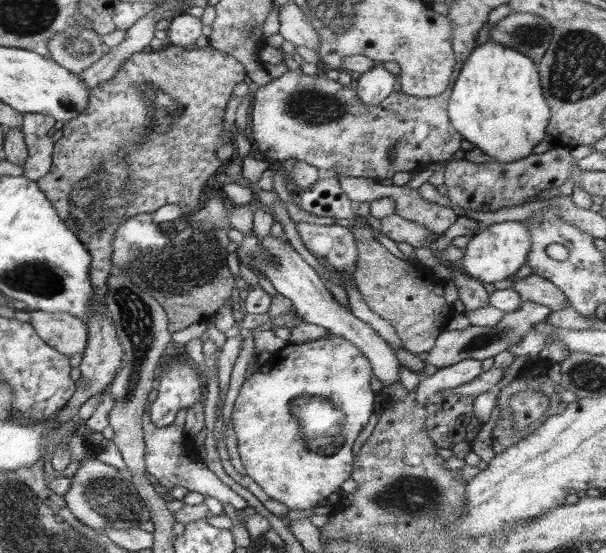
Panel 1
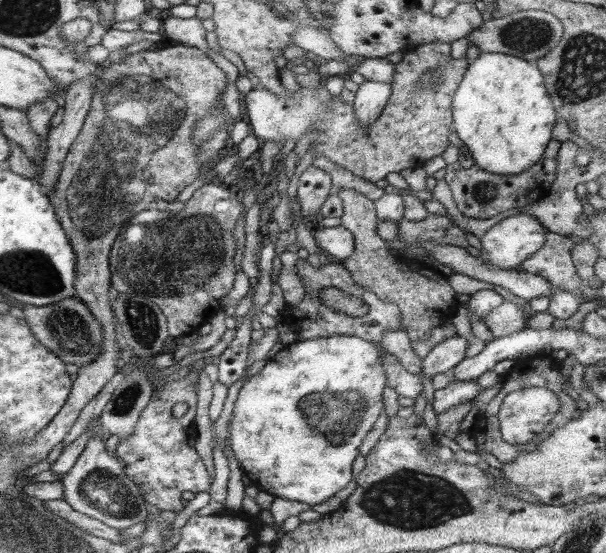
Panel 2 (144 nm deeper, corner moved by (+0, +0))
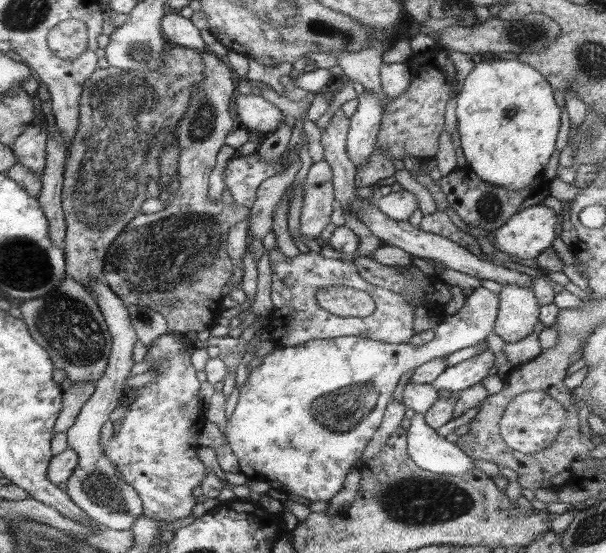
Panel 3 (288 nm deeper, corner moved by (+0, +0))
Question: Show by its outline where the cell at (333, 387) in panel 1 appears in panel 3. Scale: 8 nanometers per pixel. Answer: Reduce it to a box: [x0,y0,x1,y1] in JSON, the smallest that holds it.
[225,288,499,502]

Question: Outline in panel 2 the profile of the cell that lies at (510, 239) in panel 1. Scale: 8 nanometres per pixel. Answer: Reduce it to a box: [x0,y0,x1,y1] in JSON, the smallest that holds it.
[481,214,543,270]

